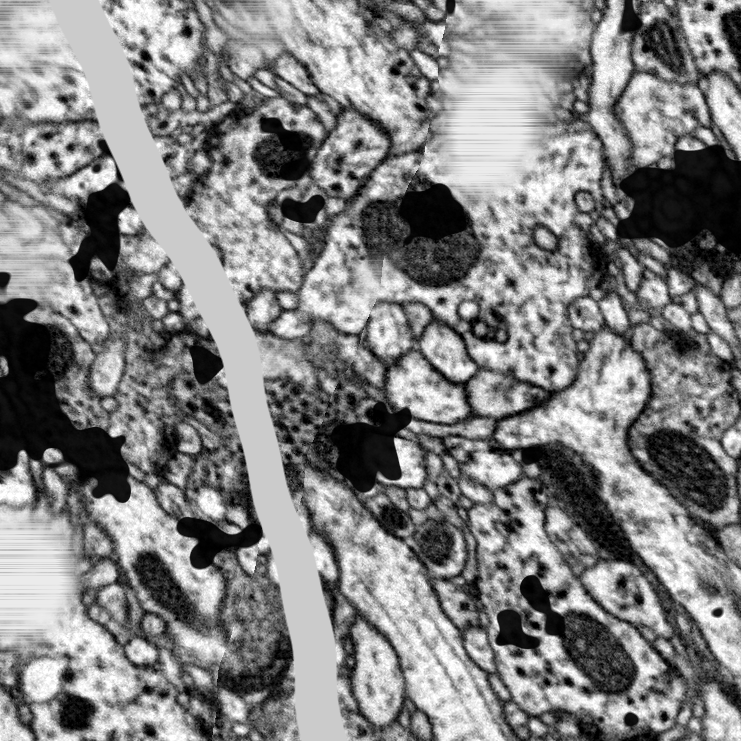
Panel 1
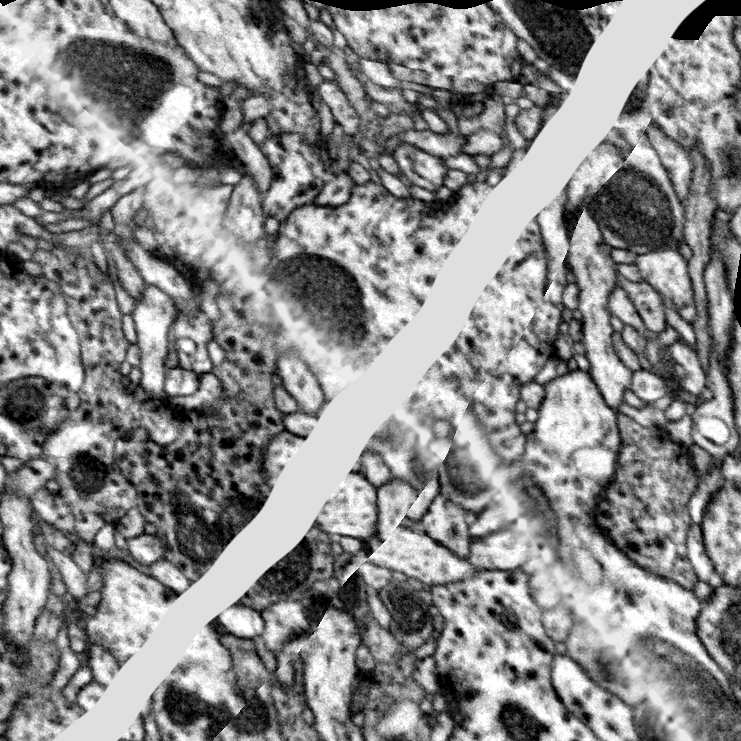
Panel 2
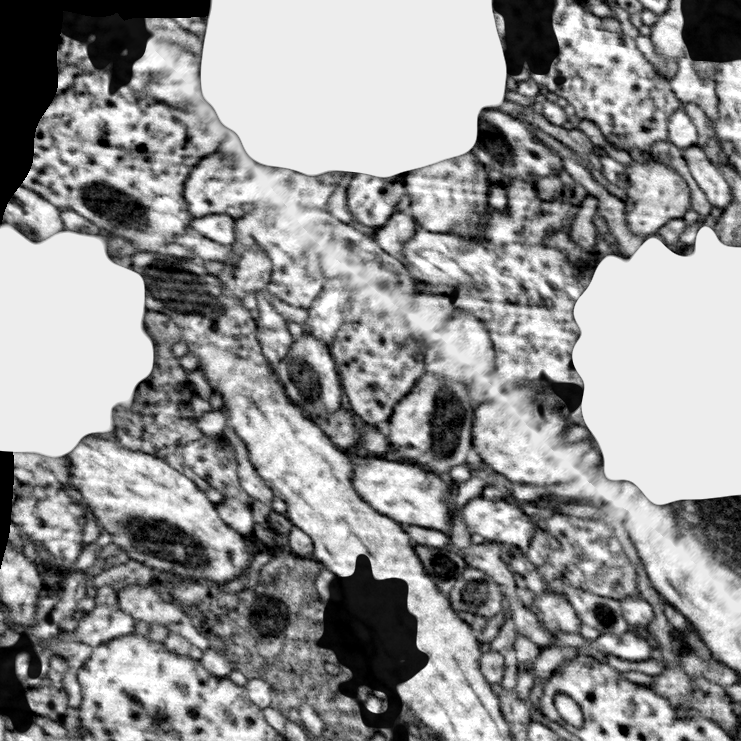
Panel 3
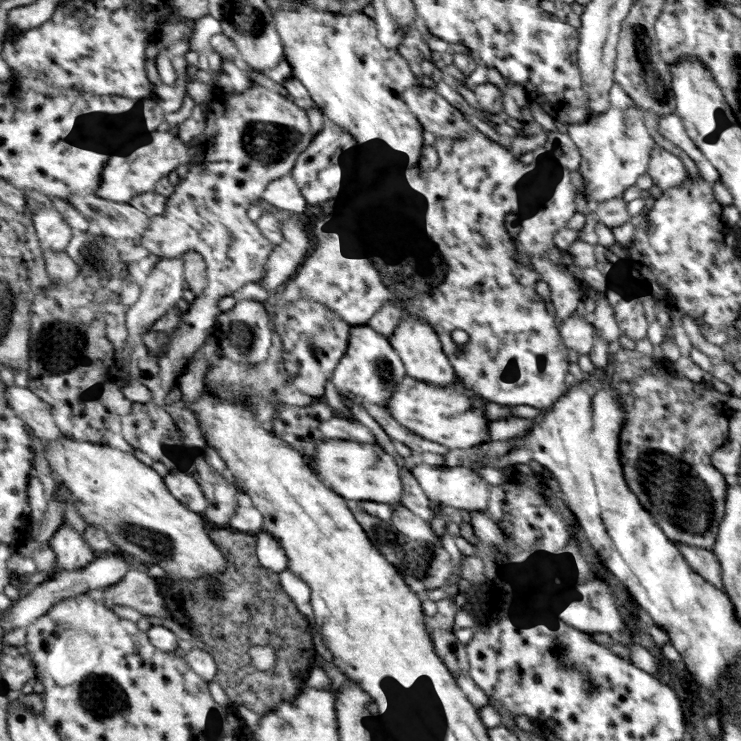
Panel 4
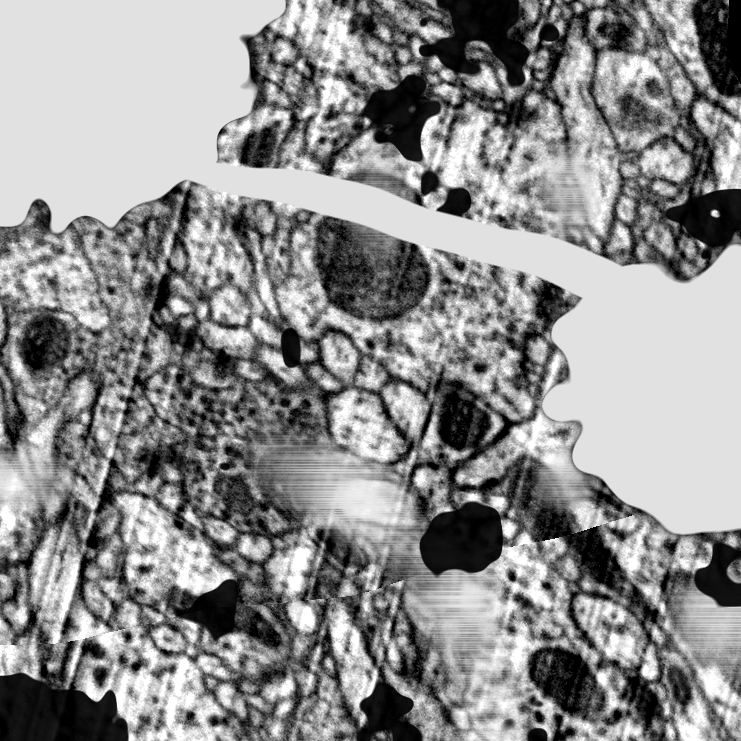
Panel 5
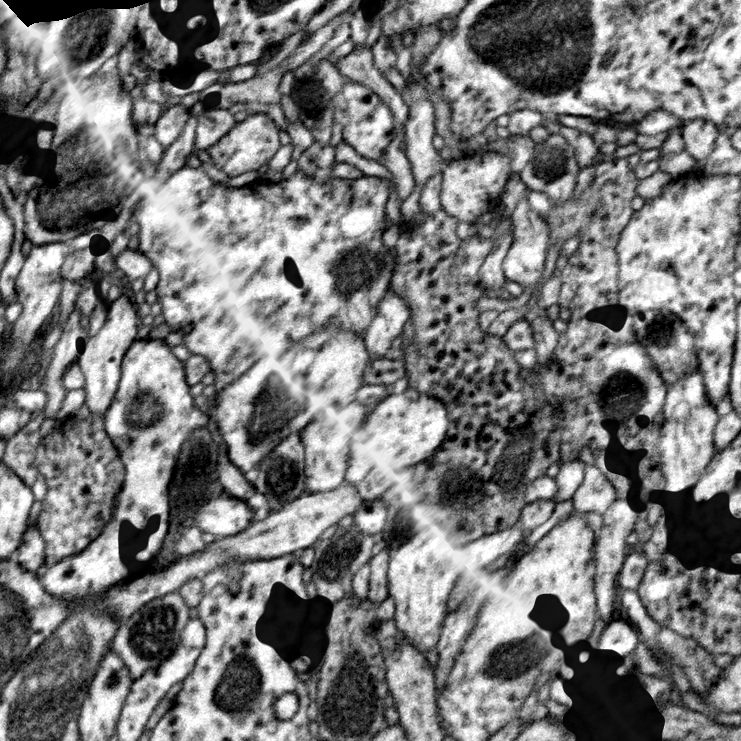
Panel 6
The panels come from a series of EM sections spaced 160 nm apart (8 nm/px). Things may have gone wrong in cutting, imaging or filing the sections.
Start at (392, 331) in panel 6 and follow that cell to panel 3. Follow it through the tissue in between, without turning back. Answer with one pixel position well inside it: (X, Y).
(433, 426)

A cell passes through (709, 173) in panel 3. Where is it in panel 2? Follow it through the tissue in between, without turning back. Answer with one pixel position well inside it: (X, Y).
(666, 270)

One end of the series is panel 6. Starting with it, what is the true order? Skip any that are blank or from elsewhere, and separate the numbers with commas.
6, 2, 5, 1, 4, 3

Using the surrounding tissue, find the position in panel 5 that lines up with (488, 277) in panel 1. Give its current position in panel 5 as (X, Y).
(442, 315)

